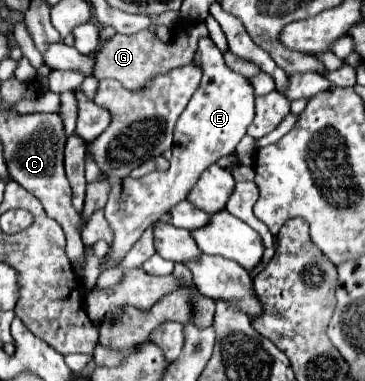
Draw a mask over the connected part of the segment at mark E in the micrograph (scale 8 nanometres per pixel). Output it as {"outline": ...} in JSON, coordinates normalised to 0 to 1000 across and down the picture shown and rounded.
{"outline":[[[548,102],[526,155],[553,181],[553,213],[526,249],[510,291],[493,302],[474,352],[471,415],[460,449],[422,449],[384,470],[340,465],[323,470],[285,543],[290,580],[307,601],[307,638],[285,680],[274,680],[274,711],[312,706],[345,675],[351,654],[384,627],[395,601],[460,559],[488,528],[510,522],[526,486],[542,475],[559,444],[570,444],[597,412],[641,402],[658,365],[674,354],[696,312],[696,249],[674,202],[641,192],[619,165],[581,102]]]}

